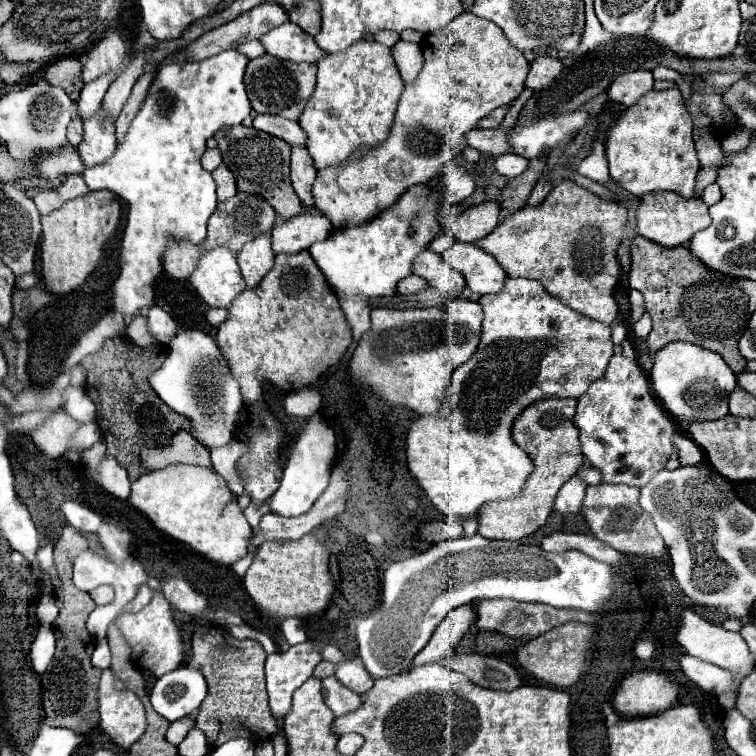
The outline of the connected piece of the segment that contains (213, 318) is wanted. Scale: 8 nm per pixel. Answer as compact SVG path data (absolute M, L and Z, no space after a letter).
M210 308L210 310L206 310L204 316L206 316L206 322L208 322L208 324L212 324L212 326L220 326L222 320L226 320L228 310L214 310L214 308Z

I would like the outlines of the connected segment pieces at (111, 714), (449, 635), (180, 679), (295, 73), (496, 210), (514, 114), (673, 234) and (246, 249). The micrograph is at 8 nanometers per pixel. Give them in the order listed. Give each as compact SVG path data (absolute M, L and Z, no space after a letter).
M102 670L100 686L98 686L98 712L100 712L100 730L106 732L118 746L130 748L146 730L146 712L138 696L130 690L118 690L114 686L114 674L110 670Z
M460 606L460 608L452 610L442 620L442 624L436 628L430 642L414 656L412 668L442 662L442 658L448 656L448 652L458 644L458 640L464 636L464 632L470 628L470 624L474 620L476 620L476 616L470 606Z
M178 668L156 680L150 700L154 710L168 722L196 710L206 698L206 680L198 670Z
M264 54L248 62L244 84L246 84L246 94L250 98L252 108L268 108L270 114L278 114L288 120L298 120L316 84L316 64L310 64L310 62L294 64L290 60L280 60L270 54Z
M494 200L474 204L466 208L460 216L450 218L442 224L444 230L454 234L458 242L476 242L490 234L500 220L500 206Z
M524 89L508 111L500 128L496 128L496 130L482 130L482 128L470 130L470 132L466 134L468 146L476 148L476 150L482 152L482 154L494 154L494 156L500 156L500 154L510 152L510 144L508 144L508 140L506 140L506 134L508 134L510 127L516 123L524 104L532 94L532 90Z
M648 192L638 198L638 210L636 210L636 234L662 244L666 248L684 246L690 242L690 238L708 228L712 222L708 206L700 198L684 198L676 192Z
M260 234L254 240L246 242L242 250L236 254L242 276L248 284L248 288L258 286L258 282L264 278L264 274L274 264L274 252L272 252L272 238L270 234Z

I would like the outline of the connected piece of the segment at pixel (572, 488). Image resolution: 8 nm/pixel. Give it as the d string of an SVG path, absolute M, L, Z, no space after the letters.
M572 476L558 492L556 496L556 504L554 508L560 512L560 514L578 514L580 512L580 506L582 506L582 500L584 500L584 490L586 490L586 484L584 480L580 480L578 476Z

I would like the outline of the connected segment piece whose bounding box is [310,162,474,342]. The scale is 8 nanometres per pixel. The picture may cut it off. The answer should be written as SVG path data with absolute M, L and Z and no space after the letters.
M454 162L446 164L446 168L439 174L439 179L441 185L443 184L439 191L432 190L427 184L418 184L406 194L402 194L400 200L380 218L362 226L340 228L328 240L312 244L310 254L320 272L326 276L328 284L334 288L336 294L340 294L340 304L346 320L352 326L355 341L358 342L360 336L370 328L368 300L376 296L394 296L398 280L410 274L410 264L414 256L426 250L428 242L440 232L436 214L445 202L446 193L452 190L458 200L464 200L474 192L474 180L464 168L456 166Z

